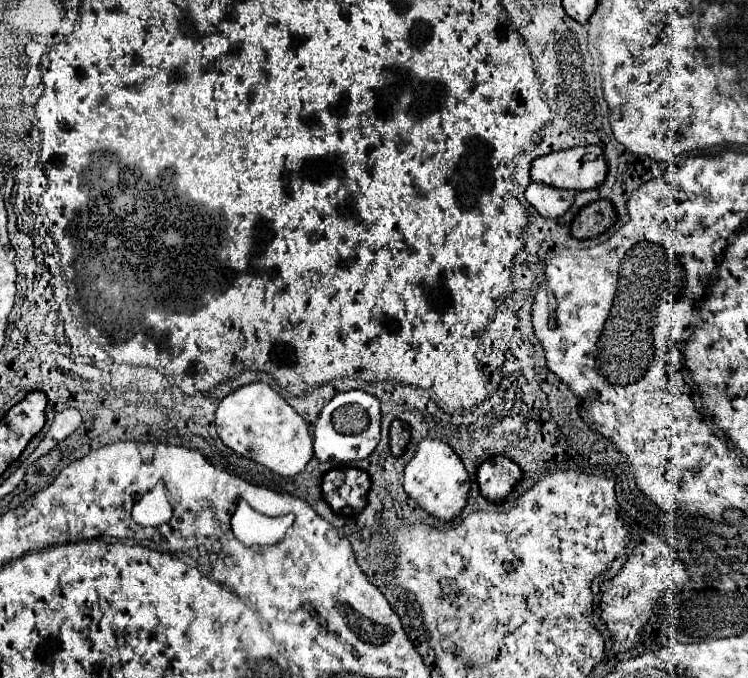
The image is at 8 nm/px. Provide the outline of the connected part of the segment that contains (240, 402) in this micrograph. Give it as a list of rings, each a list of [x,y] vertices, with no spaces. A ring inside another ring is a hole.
[[[263,382],[241,386],[237,392],[225,396],[215,412],[215,426],[219,438],[235,454],[259,462],[279,476],[299,474],[313,458],[313,438],[305,420]]]

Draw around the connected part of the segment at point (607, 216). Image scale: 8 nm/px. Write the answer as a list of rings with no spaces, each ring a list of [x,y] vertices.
[[[597,200],[579,210],[571,224],[571,236],[575,238],[595,238],[609,230],[617,222],[617,212],[609,200]]]

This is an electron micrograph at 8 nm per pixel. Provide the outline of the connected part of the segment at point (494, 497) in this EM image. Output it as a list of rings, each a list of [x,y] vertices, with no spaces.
[[[493,456],[477,468],[477,484],[481,494],[491,502],[501,502],[519,480],[521,468],[505,456]]]

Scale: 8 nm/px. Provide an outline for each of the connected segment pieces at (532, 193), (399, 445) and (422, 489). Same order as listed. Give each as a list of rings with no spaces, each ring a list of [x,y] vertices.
[[[531,182],[525,190],[527,202],[545,218],[563,216],[575,200],[573,190],[555,190],[553,186],[543,186],[541,182]]]
[[[395,420],[391,424],[391,430],[389,430],[389,438],[391,438],[391,454],[393,456],[401,456],[405,446],[409,444],[409,426],[401,420]]]
[[[425,438],[417,444],[417,450],[409,464],[405,466],[403,472],[403,486],[405,492],[429,514],[441,518],[441,520],[451,520],[455,518],[467,500],[469,494],[469,474],[461,462],[461,458],[451,450],[449,444],[441,440],[431,440]]]

